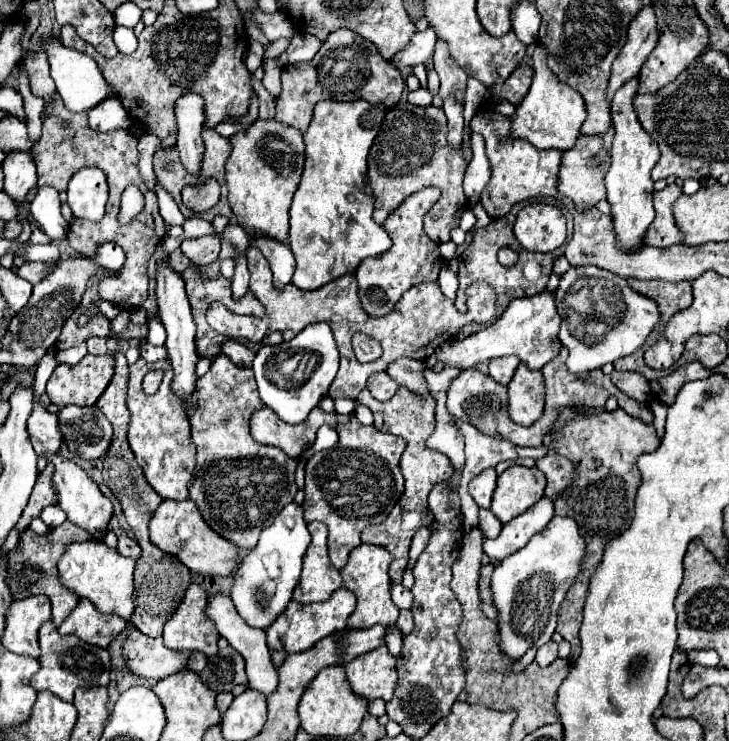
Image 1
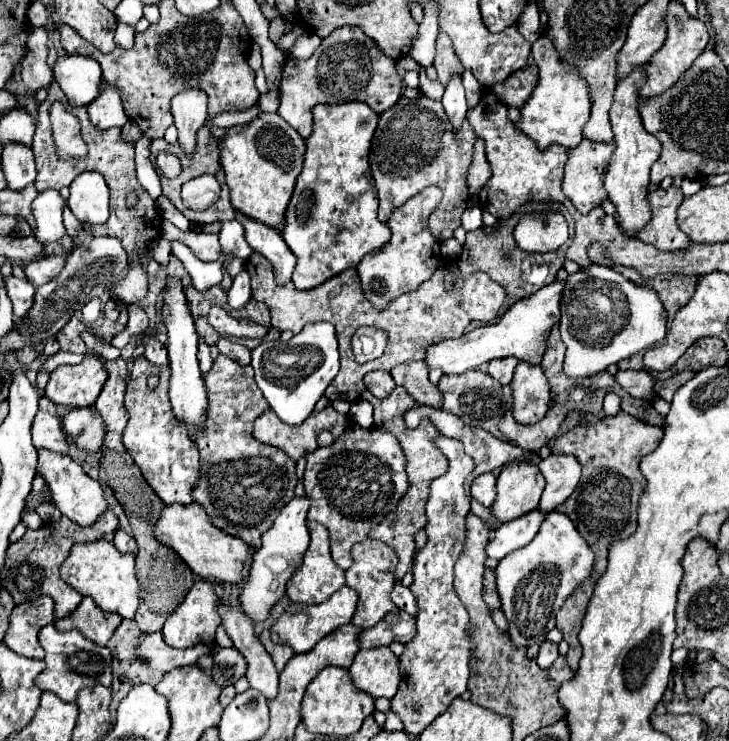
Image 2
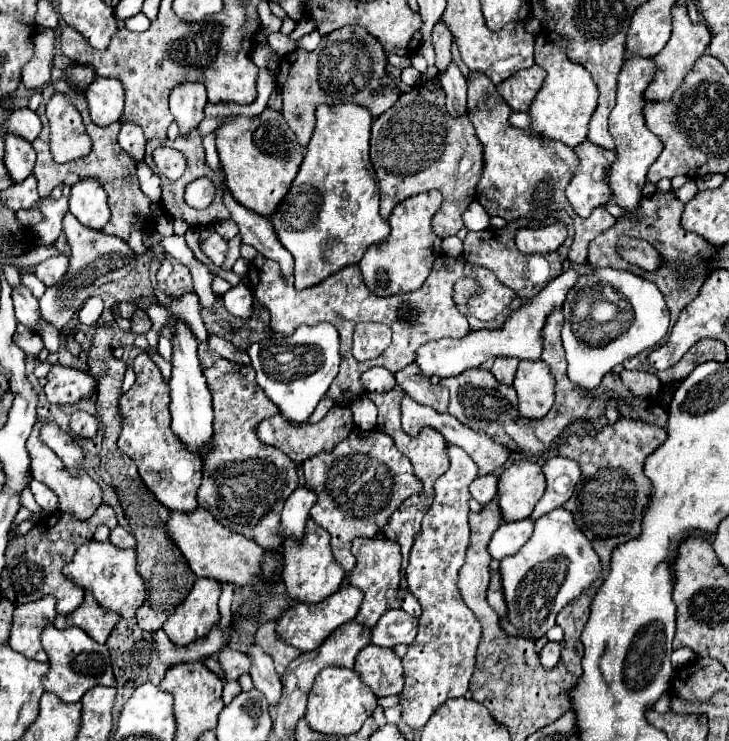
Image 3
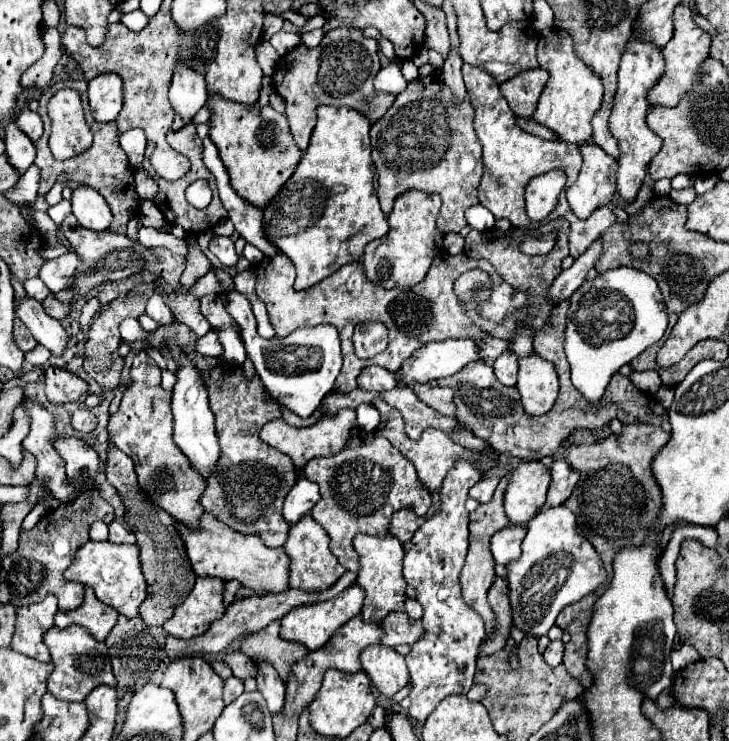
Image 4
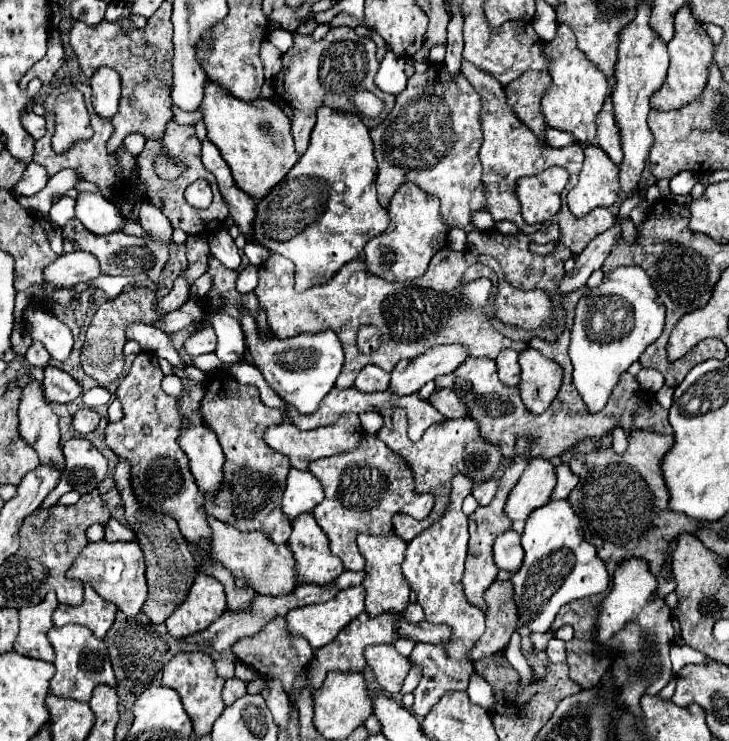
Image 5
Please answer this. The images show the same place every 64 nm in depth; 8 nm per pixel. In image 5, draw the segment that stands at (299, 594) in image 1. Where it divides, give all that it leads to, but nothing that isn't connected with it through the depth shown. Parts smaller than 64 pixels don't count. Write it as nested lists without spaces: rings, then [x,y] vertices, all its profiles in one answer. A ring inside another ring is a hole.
[[[304,512],[292,520],[292,534],[288,538],[290,550],[294,552],[300,582],[328,584],[344,572],[344,564],[338,556],[332,556],[328,538],[316,524],[312,512]]]

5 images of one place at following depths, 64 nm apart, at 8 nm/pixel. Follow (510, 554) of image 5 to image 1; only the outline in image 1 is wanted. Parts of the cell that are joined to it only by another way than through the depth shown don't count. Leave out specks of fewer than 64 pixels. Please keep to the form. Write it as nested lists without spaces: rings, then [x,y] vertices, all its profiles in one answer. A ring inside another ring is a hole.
[[[542,498],[536,506],[528,508],[524,514],[504,524],[498,538],[484,540],[486,556],[492,562],[500,562],[506,556],[514,554],[516,550],[526,546],[528,540],[550,522],[552,516],[554,516],[554,504],[548,498]]]

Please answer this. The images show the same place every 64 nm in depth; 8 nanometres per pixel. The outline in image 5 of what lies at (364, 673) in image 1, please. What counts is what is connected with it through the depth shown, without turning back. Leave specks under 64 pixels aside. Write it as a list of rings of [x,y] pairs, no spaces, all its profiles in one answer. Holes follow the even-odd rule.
[[[378,644],[378,646],[368,646],[366,652],[366,662],[372,668],[378,686],[382,692],[388,696],[396,696],[402,690],[404,678],[410,670],[410,660],[394,650],[392,644]]]

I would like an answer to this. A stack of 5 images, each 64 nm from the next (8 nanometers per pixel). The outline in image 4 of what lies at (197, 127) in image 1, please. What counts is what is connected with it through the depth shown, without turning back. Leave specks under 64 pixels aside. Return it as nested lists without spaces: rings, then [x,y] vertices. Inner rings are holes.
[[[178,60],[170,86],[170,104],[184,118],[184,124],[206,104],[208,90],[202,74],[194,72],[186,62]]]

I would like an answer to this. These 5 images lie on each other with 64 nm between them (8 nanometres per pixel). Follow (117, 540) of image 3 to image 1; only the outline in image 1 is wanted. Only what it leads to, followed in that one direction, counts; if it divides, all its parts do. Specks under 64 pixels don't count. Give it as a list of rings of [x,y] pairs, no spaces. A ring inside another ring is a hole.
[[[128,534],[118,536],[118,546],[116,546],[116,550],[118,550],[122,556],[130,556],[130,558],[134,558],[134,560],[140,556],[140,546],[138,546],[138,542],[136,542],[134,538],[130,538]]]

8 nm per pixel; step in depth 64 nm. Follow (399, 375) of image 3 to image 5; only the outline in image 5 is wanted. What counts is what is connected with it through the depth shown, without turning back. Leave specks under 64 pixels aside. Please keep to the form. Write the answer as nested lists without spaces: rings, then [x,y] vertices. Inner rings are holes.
[[[444,388],[444,390],[438,390],[438,392],[432,392],[432,396],[428,398],[428,402],[434,404],[434,408],[442,414],[442,416],[448,416],[452,420],[456,418],[466,418],[468,416],[468,408],[458,400],[458,396]]]

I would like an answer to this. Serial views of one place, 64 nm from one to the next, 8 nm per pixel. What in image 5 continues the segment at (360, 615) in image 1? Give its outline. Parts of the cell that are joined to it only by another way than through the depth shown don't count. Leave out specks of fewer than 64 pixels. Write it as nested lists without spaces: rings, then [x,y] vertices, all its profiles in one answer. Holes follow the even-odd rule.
[[[390,532],[388,536],[360,534],[358,548],[360,548],[360,554],[366,558],[366,568],[364,568],[366,578],[362,582],[362,586],[366,588],[366,612],[370,616],[376,616],[388,610],[396,610],[402,614],[410,604],[410,598],[408,598],[410,586],[402,574],[402,562],[404,562],[404,552],[408,548],[408,542],[404,542],[394,532]]]

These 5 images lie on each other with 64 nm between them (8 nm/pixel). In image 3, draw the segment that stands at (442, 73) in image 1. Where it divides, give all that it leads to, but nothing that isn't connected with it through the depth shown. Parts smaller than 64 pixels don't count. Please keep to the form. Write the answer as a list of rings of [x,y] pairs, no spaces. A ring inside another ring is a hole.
[[[438,20],[436,26],[432,28],[432,46],[436,50],[436,68],[440,72],[444,72],[452,60],[450,58],[450,44],[452,44],[452,34],[448,32],[446,24],[442,20]]]

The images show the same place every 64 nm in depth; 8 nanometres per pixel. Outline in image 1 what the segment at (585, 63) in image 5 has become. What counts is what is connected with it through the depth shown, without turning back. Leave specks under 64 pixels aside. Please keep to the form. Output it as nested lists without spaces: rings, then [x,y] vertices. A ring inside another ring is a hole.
[[[538,44],[534,48],[534,82],[526,94],[526,100],[522,100],[516,108],[516,114],[510,118],[512,120],[512,136],[514,138],[524,138],[530,140],[538,150],[548,150],[548,148],[560,148],[560,150],[570,150],[574,148],[578,136],[580,136],[580,126],[586,120],[586,104],[584,98],[578,90],[562,82],[550,68],[548,68],[548,50],[544,44]]]

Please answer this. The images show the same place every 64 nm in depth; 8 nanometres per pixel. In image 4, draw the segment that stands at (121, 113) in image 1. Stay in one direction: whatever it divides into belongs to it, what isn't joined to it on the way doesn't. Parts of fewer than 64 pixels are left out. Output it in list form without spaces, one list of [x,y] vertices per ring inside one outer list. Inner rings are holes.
[[[108,72],[92,78],[88,82],[88,100],[92,108],[92,116],[98,122],[116,120],[122,108],[122,80],[120,76]]]

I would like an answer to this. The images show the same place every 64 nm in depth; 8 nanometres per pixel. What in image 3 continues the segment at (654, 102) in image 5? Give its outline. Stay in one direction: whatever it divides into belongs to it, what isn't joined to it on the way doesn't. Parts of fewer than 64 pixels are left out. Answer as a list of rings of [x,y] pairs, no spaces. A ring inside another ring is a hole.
[[[676,4],[672,8],[672,38],[662,48],[662,52],[658,52],[654,56],[656,64],[658,64],[658,72],[656,72],[652,84],[646,88],[644,98],[650,100],[650,102],[668,102],[668,100],[672,100],[672,94],[680,88],[680,84],[684,82],[686,74],[692,70],[696,60],[706,54],[708,46],[710,46],[710,32],[708,32],[708,28],[702,22],[700,24],[692,24],[690,18],[688,18],[686,6]]]

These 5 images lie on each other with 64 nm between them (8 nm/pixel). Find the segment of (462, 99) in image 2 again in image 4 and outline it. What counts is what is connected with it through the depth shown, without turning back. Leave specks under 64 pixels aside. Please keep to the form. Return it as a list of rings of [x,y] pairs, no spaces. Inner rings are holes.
[[[458,46],[452,48],[448,52],[448,58],[442,66],[442,76],[446,80],[446,84],[454,90],[452,94],[456,96],[456,100],[462,100],[466,96],[466,88],[464,88],[464,80],[462,80],[462,58],[460,58],[460,52],[458,52]]]

